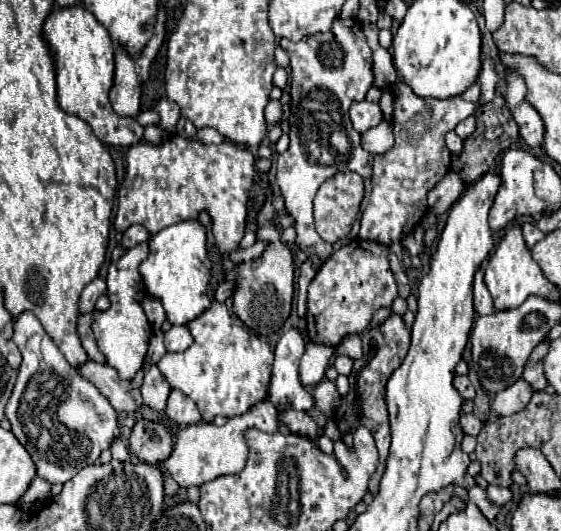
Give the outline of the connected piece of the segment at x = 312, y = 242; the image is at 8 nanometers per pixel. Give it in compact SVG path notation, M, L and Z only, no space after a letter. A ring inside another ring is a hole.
M357 19L333 21L329 33L315 33L297 43L281 39L279 45L287 51L291 59L291 117L289 117L289 149L279 155L275 187L285 199L285 209L295 217L297 247L307 255L317 255L327 259L339 245L325 243L313 223L313 199L327 179L339 171L355 171L365 179L365 195L371 187L371 163L373 155L361 149L361 135L353 129L349 121L349 107L355 101L363 101L365 93L373 85L373 57L367 45L365 33ZM333 131L345 131L349 139L349 149L345 153L337 151L331 143Z

